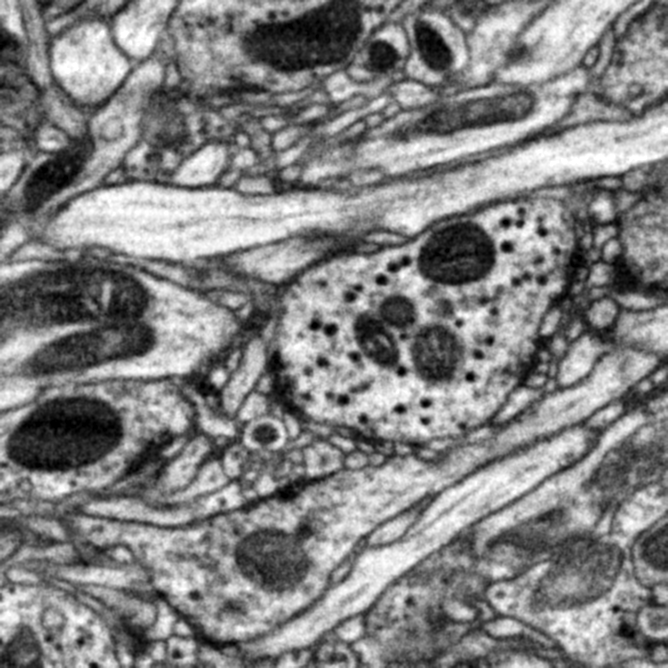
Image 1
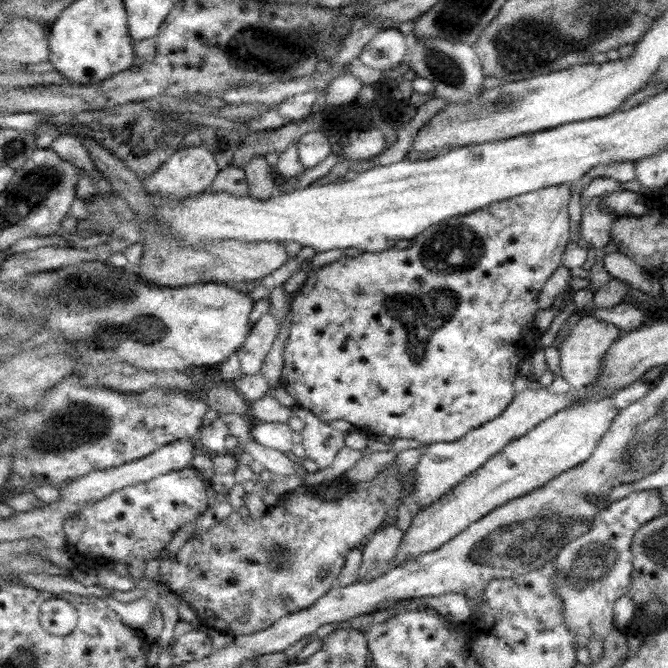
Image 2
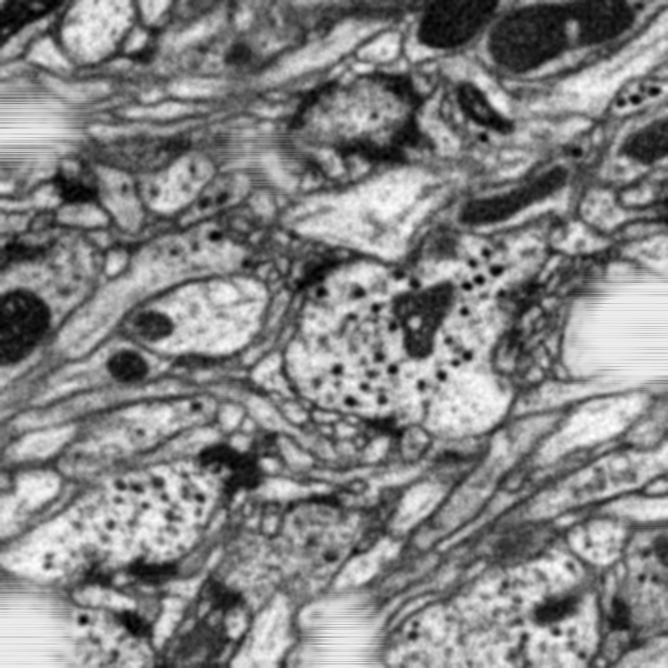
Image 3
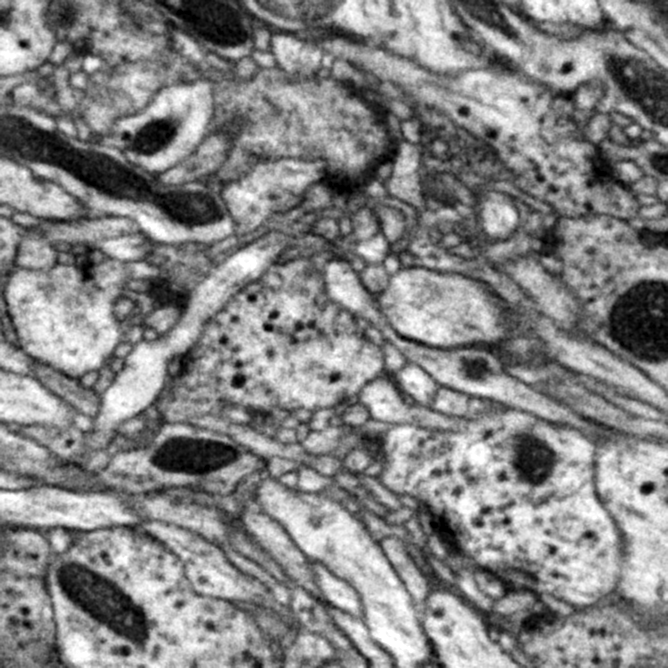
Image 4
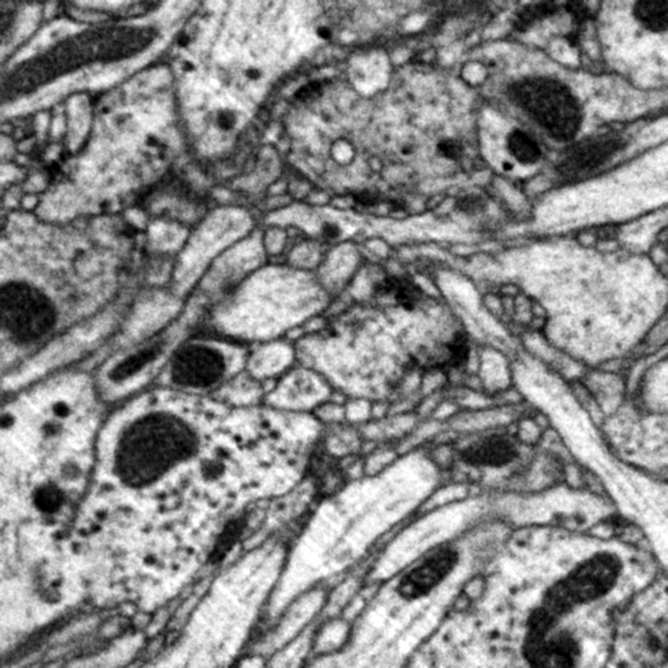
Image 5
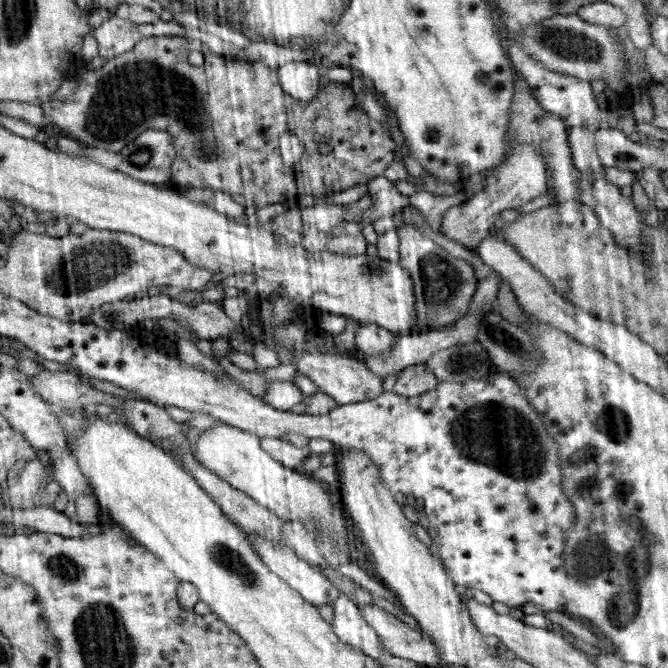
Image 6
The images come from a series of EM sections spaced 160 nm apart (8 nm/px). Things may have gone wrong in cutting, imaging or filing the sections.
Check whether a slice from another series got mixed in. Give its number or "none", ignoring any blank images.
none

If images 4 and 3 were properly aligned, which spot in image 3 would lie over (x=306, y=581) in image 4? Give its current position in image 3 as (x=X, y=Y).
(x=361, y=581)

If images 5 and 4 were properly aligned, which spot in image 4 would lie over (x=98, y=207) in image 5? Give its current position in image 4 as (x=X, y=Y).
(x=569, y=207)

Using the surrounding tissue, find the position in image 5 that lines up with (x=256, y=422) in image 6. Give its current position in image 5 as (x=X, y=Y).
(x=411, y=422)

